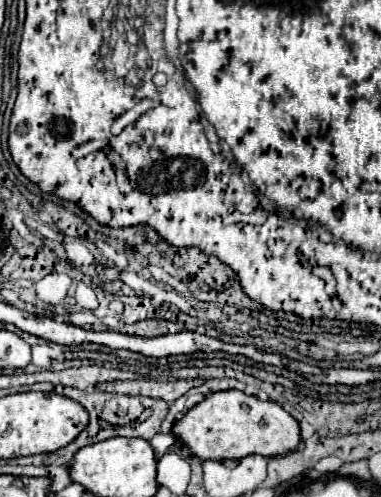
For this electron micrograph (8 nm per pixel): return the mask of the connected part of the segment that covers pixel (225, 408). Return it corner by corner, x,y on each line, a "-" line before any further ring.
219,391
191,407
179,421
173,423
171,433
199,459
243,459
247,455
285,455
301,443
299,423
273,401
261,401
243,391

